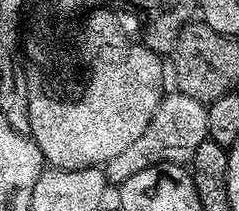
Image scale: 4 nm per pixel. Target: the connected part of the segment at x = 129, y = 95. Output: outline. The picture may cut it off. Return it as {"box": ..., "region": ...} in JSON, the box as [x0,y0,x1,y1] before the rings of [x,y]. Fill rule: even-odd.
{"box":[29,43,165,170],"region":[[[145,43],[139,48],[103,48],[103,52],[99,52],[99,60],[95,60],[95,80],[91,80],[91,92],[87,92],[87,100],[83,100],[79,108],[29,104],[29,135],[41,150],[44,161],[52,168],[65,170],[98,168],[117,158],[117,154],[122,154],[128,146],[133,146],[133,142],[145,134],[145,126],[149,126],[165,95],[165,64],[159,60],[162,60],[160,53],[149,50]]]}

